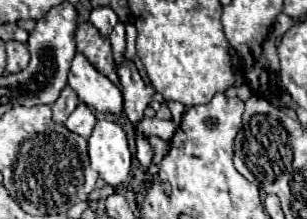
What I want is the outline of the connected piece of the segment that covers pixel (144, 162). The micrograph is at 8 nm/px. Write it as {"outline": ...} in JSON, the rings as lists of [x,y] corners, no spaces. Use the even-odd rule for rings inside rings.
{"outline":[[[137,137],[137,159],[141,163],[143,173],[147,173],[149,165],[151,165],[151,159],[153,159],[153,147],[149,145],[147,137]]]}

